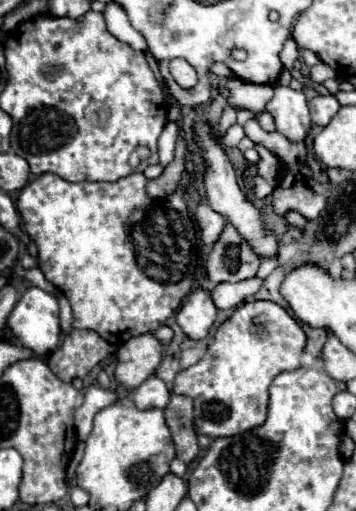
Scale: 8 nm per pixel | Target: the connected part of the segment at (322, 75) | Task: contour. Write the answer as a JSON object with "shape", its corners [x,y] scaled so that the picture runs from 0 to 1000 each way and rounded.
{"shape":[[[890,123],[890,127],[879,127],[879,131],[868,135],[868,151],[874,151],[879,159],[890,159],[890,162],[907,162],[907,159],[919,159],[919,155],[941,155],[947,143],[941,143],[930,131],[913,131],[913,123]]]}

